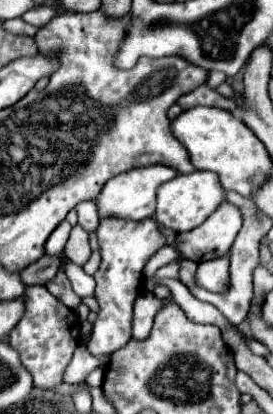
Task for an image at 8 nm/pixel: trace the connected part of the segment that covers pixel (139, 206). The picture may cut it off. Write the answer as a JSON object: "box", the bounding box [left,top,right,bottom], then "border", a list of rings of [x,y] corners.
{"box":[98,165,178,221],"border":[[[150,165],[150,167],[138,167],[134,171],[112,177],[104,185],[104,189],[98,197],[98,215],[100,215],[100,219],[118,217],[118,219],[128,219],[128,221],[144,221],[144,219],[152,217],[154,211],[156,211],[156,189],[162,183],[174,179],[176,175],[178,175],[178,171],[174,171],[172,167]]]}

